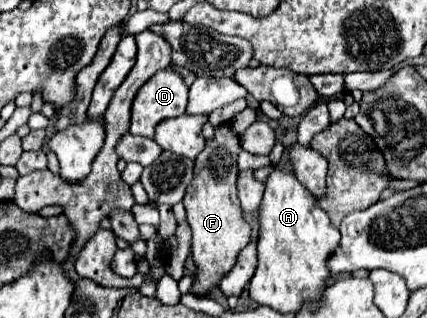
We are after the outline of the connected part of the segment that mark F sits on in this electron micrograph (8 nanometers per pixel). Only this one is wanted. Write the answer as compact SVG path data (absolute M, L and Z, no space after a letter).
M230 125L216 127L216 139L208 141L206 149L198 155L196 177L184 195L186 217L192 227L190 253L196 265L196 279L192 283L192 293L200 297L208 295L214 287L218 287L220 279L236 265L238 253L250 241L250 225L242 217L242 207L236 195L238 149L240 141L230 129Z

